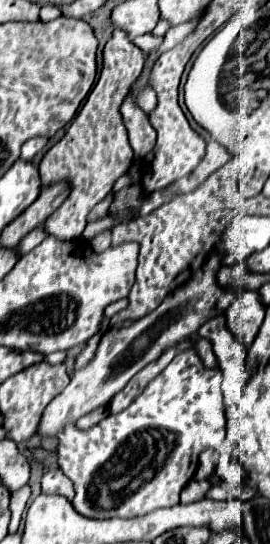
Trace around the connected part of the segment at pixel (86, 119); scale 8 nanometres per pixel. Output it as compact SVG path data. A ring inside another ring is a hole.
M116 29L104 47L102 71L98 73L98 79L90 95L86 97L66 135L42 157L40 161L42 185L50 185L58 179L66 179L74 185L68 199L44 223L50 235L56 235L58 239L64 241L78 239L86 227L86 215L90 213L90 209L112 191L114 181L120 175L124 175L126 169L130 167L134 153L128 143L126 127L122 123L120 105L126 99L130 85L138 79L142 71L142 61L144 53L132 45L126 31Z

